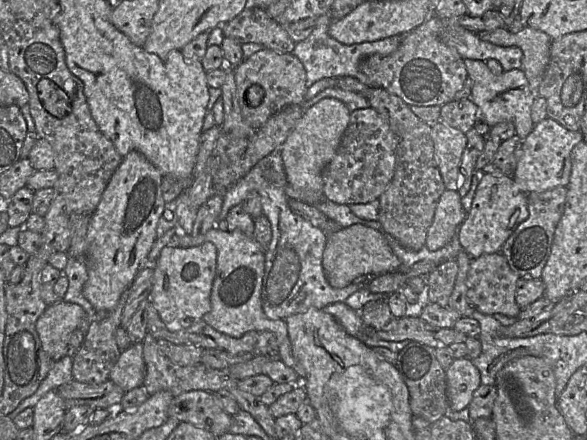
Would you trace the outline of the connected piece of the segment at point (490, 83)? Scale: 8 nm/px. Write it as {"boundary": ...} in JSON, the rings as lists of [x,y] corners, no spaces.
{"boundary":[[[464,59],[464,64],[468,77],[473,82],[470,99],[479,109],[479,118],[490,127],[505,121],[512,122],[516,127],[516,134],[524,140],[535,126],[532,120],[532,105],[535,98],[540,96],[532,91],[524,71],[513,69],[496,75],[484,61]]]}

